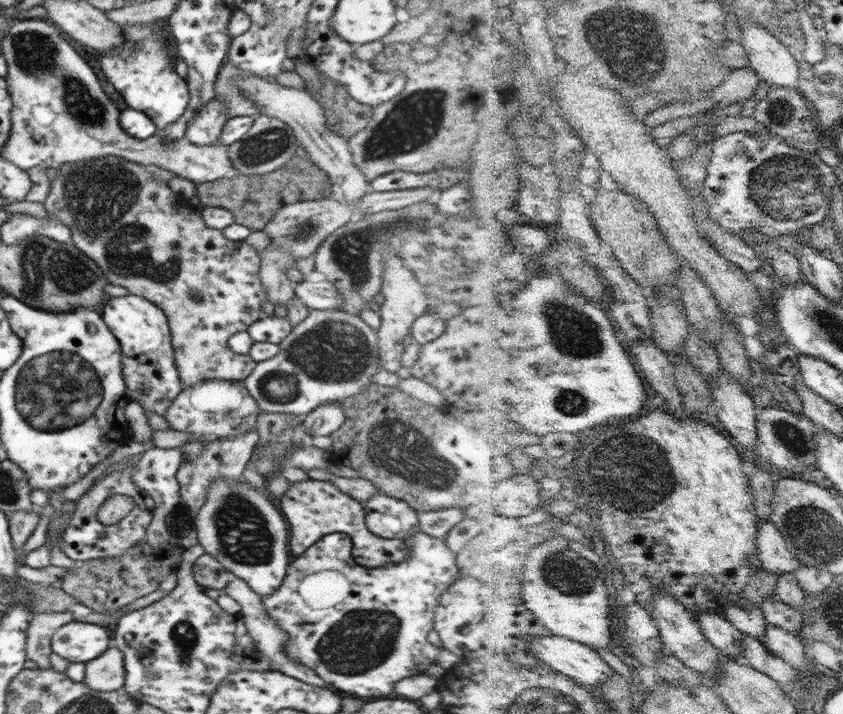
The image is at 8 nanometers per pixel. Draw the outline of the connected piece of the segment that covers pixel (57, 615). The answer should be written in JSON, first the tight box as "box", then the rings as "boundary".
{"box":[25,612,75,669],"boundary":[[[70,612],[34,613],[28,625],[25,652],[27,660],[36,662],[39,669],[52,668],[49,661],[53,634],[60,626],[75,620]]]}

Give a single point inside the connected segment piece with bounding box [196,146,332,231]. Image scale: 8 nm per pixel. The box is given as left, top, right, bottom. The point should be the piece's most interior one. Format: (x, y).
(253, 200)

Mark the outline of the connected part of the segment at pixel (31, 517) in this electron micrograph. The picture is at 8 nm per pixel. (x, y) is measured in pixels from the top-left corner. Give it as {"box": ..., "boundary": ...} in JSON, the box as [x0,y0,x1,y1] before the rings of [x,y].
{"box":[6,508,40,565],"boundary":[[[32,508],[32,511],[16,511],[13,513],[6,513],[8,516],[11,539],[13,540],[13,547],[16,550],[17,564],[24,565],[21,554],[24,550],[26,540],[34,532],[38,522],[40,522],[40,508]]]}

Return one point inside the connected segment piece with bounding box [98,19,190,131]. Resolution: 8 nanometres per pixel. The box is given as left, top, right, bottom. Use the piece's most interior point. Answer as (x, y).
(140, 69)

